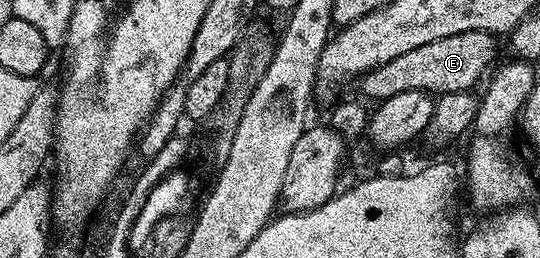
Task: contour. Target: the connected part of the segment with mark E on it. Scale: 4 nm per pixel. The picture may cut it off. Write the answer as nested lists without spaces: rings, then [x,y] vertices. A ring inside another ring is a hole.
[[[483,30],[443,37],[364,72],[357,84],[362,93],[374,101],[382,101],[409,90],[426,91],[431,95],[472,90],[487,67],[489,69],[494,64],[496,43],[496,38]]]

